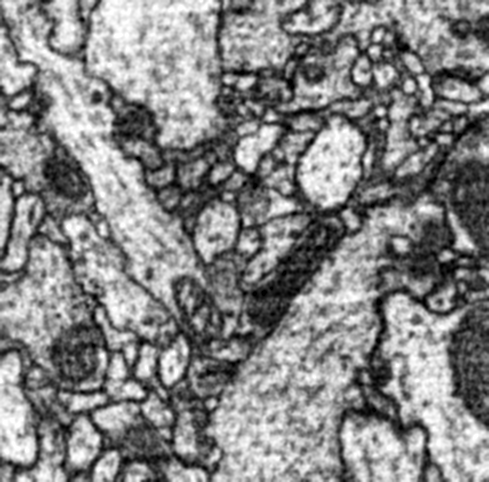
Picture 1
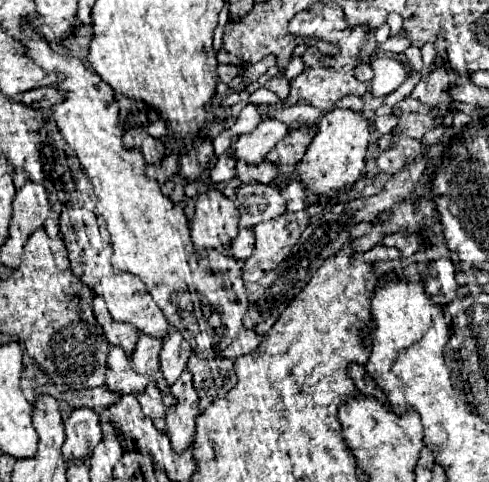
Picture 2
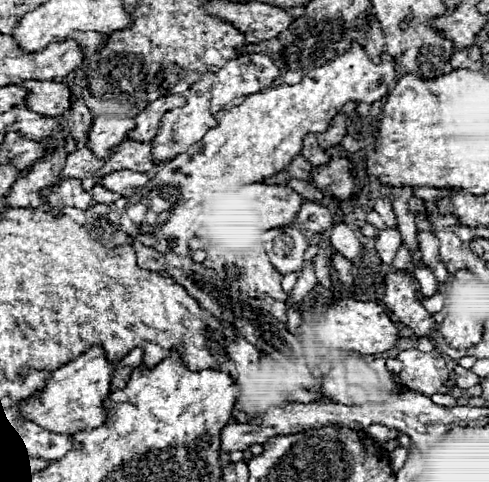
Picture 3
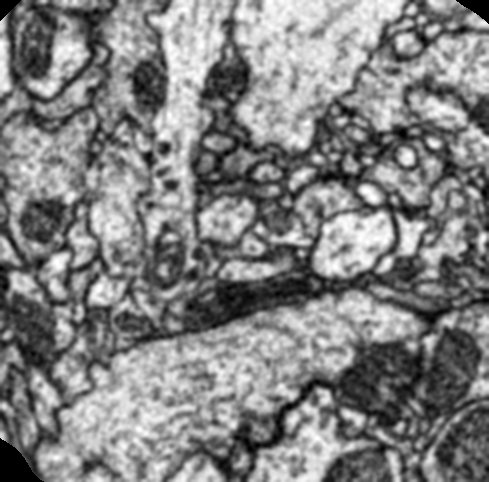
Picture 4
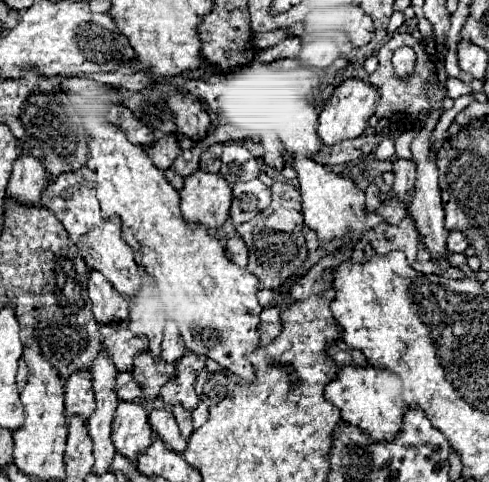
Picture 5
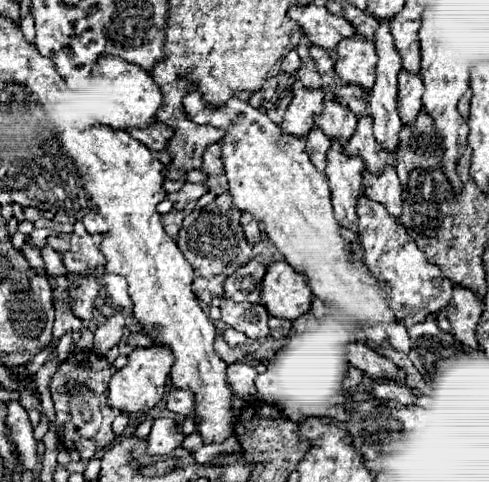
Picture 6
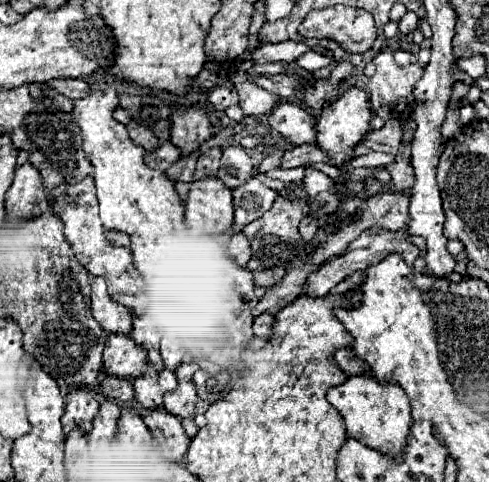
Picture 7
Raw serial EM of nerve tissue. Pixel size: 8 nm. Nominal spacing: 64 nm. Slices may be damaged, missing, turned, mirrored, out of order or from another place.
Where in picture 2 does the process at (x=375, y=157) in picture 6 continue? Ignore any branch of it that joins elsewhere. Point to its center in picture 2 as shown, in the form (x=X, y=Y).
(x=121, y=379)

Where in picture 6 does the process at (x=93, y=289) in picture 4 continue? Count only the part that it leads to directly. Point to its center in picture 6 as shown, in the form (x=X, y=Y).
(x=317, y=143)

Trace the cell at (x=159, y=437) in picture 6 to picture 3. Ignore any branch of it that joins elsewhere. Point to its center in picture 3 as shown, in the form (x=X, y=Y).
(x=424, y=277)

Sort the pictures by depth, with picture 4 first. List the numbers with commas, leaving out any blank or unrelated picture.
4, 1, 2, 3, 7, 5, 6

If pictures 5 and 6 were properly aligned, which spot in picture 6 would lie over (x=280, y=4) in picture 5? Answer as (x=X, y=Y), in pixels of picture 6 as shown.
(x=212, y=478)

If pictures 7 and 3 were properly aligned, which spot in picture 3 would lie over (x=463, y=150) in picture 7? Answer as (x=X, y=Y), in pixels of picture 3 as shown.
(x=358, y=449)

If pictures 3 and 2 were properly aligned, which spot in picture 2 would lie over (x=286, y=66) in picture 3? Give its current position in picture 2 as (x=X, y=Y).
(x=75, y=182)

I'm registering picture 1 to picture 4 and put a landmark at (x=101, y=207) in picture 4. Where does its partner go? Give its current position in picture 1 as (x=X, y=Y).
(x=113, y=308)

